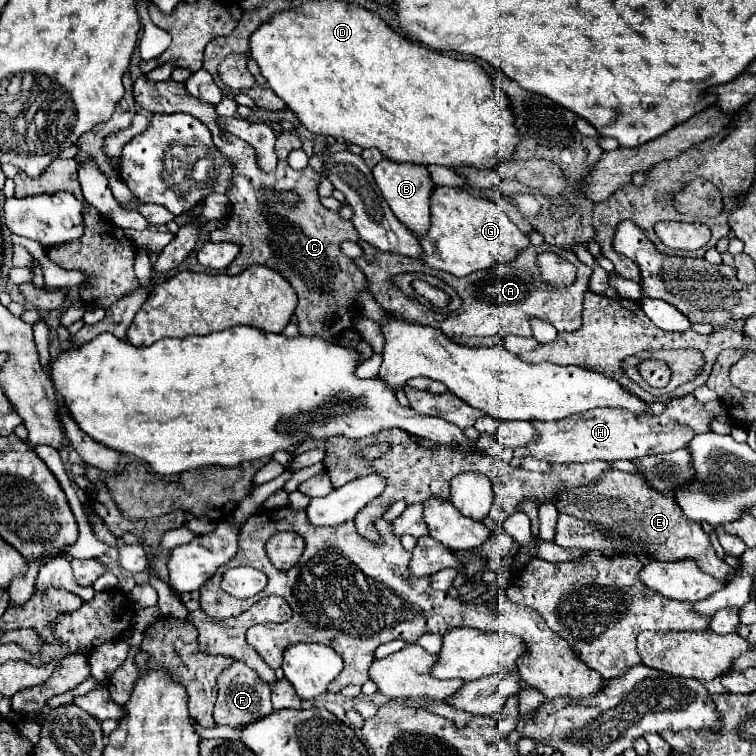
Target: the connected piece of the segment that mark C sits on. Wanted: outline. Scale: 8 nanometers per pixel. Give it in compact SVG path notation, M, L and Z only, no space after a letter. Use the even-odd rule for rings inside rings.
M144 74L136 78L134 82L134 98L136 104L144 110L156 114L174 114L174 112L186 112L196 118L200 118L212 132L214 146L222 152L224 158L228 158L232 166L232 184L226 192L228 200L232 202L232 214L222 230L210 232L210 240L214 242L234 242L240 246L238 258L226 268L226 274L240 274L250 264L266 264L280 272L296 290L298 294L298 308L294 312L300 336L318 336L328 342L352 348L358 352L360 360L372 356L372 346L366 340L350 340L346 338L346 326L354 326L352 308L358 306L358 296L362 292L368 292L366 276L358 266L354 266L354 260L348 258L340 244L346 240L358 242L360 236L354 230L354 224L350 220L344 220L338 212L328 210L318 200L318 174L310 170L308 166L304 170L294 170L288 166L286 156L290 150L300 148L300 140L290 134L282 132L276 140L276 156L278 166L270 174L264 170L258 170L258 156L254 154L254 148L250 148L248 142L242 142L238 136L232 136L216 126L216 112L214 106L196 100L194 96L184 90L182 82L150 82ZM272 190L294 190L300 194L302 204L294 210L284 208L272 198Z

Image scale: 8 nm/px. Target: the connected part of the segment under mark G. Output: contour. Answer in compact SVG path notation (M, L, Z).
M436 186L430 202L430 232L420 240L424 248L424 264L454 276L468 276L494 264L510 262L518 252L530 246L528 236L492 202L470 196L464 190Z

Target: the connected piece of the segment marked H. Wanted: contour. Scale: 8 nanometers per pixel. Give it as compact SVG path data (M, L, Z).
M694 394L672 398L666 412L654 414L632 414L620 408L594 408L582 414L572 414L558 422L532 422L538 436L526 444L530 456L546 460L550 464L572 464L572 462L592 462L592 460L636 460L646 454L664 454L688 446L688 442L702 432L710 430L710 418L702 408L702 402Z

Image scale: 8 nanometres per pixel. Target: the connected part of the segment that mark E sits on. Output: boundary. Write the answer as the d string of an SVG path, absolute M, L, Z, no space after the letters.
M608 470L606 474L602 474L602 478L598 478L596 484L562 492L558 496L556 508L558 512L566 512L580 520L596 520L598 526L610 530L610 534L622 536L638 546L638 552L642 552L642 556L650 560L694 560L698 562L700 570L718 578L722 584L728 584L728 578L734 572L734 568L730 568L724 560L716 556L710 534L702 530L702 524L690 520L682 512L674 496L658 494L656 490L646 486L644 478L638 478L638 474Z

